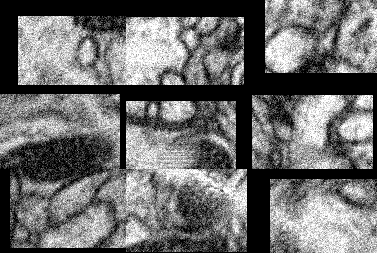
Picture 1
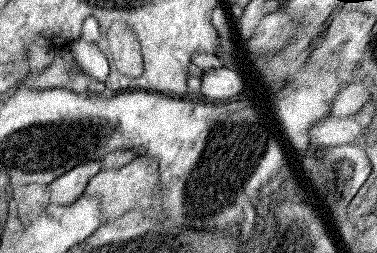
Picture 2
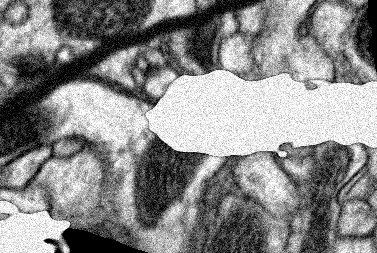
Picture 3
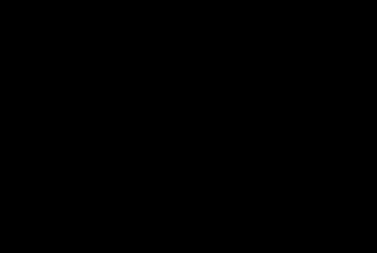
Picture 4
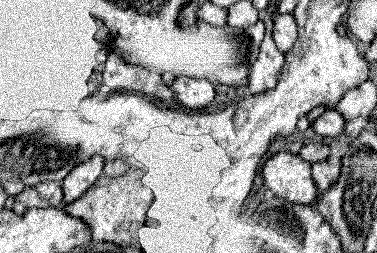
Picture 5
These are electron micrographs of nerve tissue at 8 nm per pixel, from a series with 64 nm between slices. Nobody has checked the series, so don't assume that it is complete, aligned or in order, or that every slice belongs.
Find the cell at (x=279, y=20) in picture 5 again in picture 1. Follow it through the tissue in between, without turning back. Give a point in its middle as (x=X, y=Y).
(x=316, y=10)

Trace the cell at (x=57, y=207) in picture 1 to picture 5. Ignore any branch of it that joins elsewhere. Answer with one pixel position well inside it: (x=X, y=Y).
(x=81, y=180)

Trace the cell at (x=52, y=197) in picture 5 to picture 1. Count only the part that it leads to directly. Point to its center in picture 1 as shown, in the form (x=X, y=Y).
(x=33, y=212)

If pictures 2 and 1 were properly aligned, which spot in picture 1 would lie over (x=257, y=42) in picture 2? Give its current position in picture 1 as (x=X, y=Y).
(x=287, y=19)

